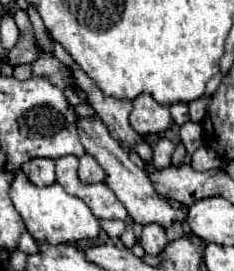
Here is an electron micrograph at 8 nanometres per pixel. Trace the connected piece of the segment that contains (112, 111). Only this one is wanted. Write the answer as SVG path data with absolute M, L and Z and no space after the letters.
M46 29L46 35L50 39L50 47L54 51L54 55L64 61L66 65L70 63L72 71L76 73L76 85L78 89L82 89L86 93L86 97L90 99L90 105L96 109L98 117L102 119L102 123L108 127L110 135L124 147L126 153L134 151L134 145L142 141L142 135L136 133L132 127L130 127L130 121L128 121L128 115L132 111L132 101L122 101L122 99L114 99L114 97L106 97L102 95L102 91L96 87L96 83L82 71L78 69L78 65L72 61L72 57L64 51L64 47L60 43L56 43L52 37L50 37L50 31Z

